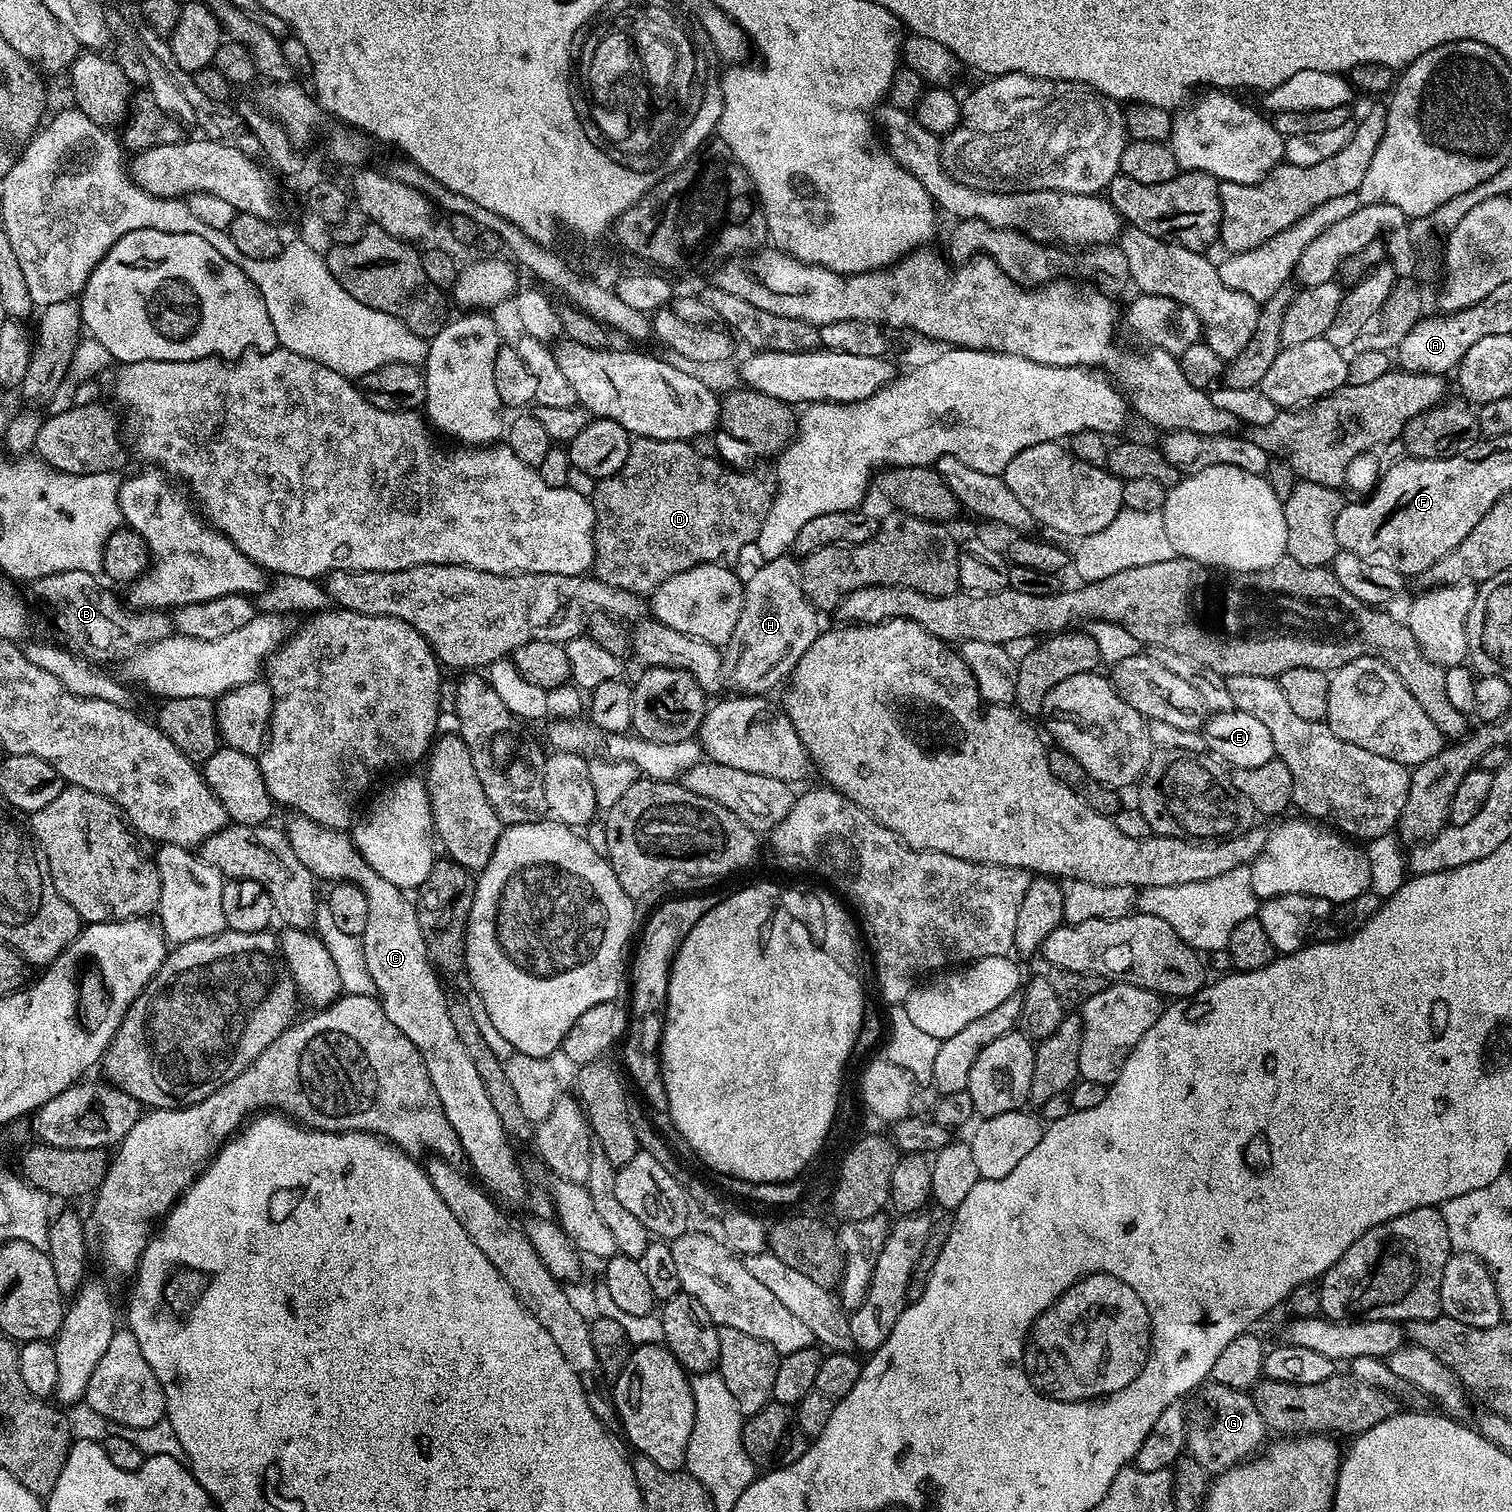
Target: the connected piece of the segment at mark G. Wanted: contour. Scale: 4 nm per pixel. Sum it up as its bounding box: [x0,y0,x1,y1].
[1186,1382,1266,1474]

